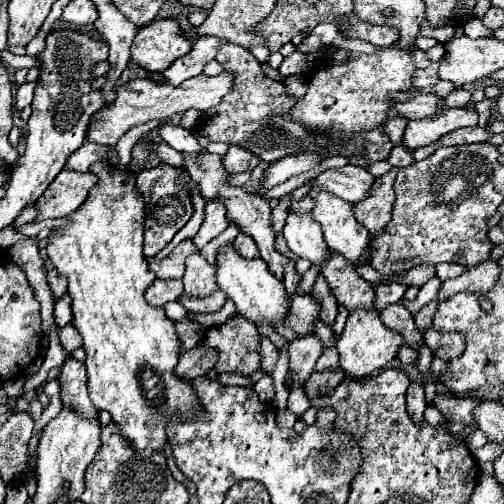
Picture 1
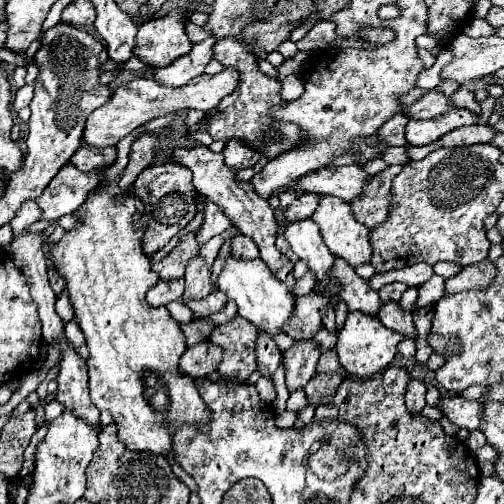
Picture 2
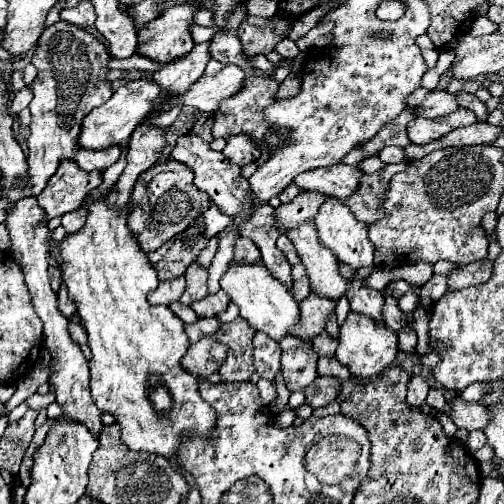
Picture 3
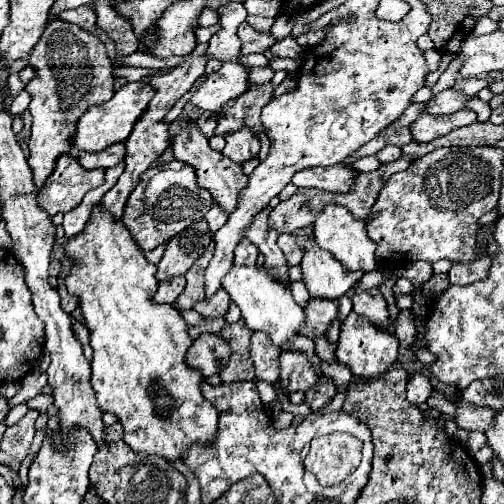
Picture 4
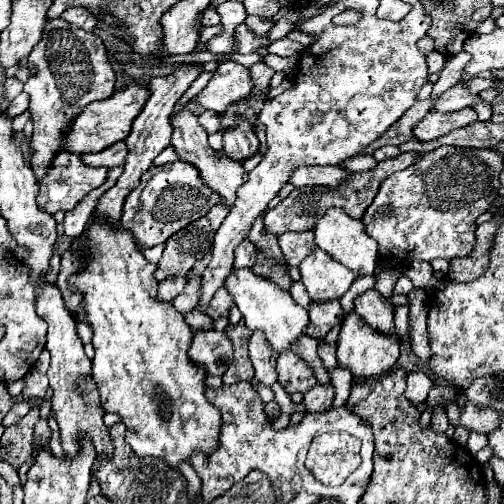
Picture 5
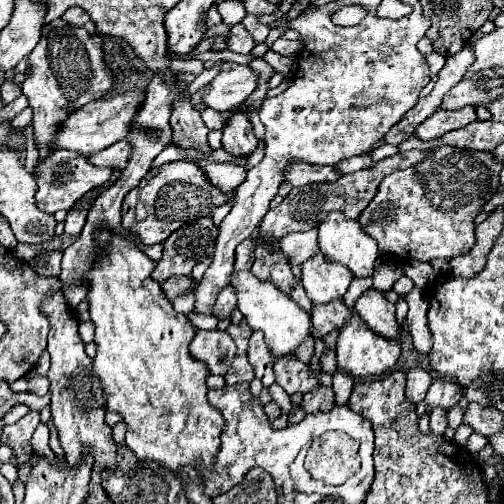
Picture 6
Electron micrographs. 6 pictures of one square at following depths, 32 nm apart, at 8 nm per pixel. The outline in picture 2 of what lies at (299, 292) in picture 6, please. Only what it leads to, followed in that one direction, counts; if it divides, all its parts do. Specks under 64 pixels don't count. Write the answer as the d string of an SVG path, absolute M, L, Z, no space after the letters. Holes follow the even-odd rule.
M310 270L296 282L296 288L294 288L294 296L306 296L308 292L314 290L314 284L316 284L316 278Z

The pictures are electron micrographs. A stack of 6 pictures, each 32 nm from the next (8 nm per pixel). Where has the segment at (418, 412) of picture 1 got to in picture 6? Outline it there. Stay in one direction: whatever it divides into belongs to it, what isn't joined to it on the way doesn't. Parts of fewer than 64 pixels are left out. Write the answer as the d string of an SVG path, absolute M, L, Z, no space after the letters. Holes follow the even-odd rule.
M420 368L408 370L408 374L406 374L406 398L412 404L422 402L426 398L426 392L428 392L432 382L434 382L432 372L426 372L426 370L420 370Z

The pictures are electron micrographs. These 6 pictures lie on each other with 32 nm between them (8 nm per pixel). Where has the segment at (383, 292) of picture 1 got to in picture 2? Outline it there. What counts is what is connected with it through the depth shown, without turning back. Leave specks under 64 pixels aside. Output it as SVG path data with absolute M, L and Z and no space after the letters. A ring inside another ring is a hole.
M392 282L392 284L386 284L386 286L382 286L380 290L378 290L378 294L380 294L380 304L386 304L386 302L390 302L390 300L394 300L394 302L398 302L400 298L402 298L402 294L406 292L406 284L400 284L400 282Z

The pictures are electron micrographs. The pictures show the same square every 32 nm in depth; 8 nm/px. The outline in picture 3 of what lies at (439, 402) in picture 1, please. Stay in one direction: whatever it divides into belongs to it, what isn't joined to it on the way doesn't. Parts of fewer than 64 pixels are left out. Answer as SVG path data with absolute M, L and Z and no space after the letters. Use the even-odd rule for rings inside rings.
M456 396L448 402L448 406L448 416L458 428L484 430L484 424L488 424L488 410L480 402L466 402L460 396Z

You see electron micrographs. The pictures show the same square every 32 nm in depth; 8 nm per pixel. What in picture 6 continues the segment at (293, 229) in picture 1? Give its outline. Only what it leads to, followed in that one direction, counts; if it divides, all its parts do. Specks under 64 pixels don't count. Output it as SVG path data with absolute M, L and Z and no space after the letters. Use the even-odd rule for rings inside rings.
M316 252L310 260L302 262L302 284L312 304L326 304L346 294L354 274L344 264L328 262L322 252Z

